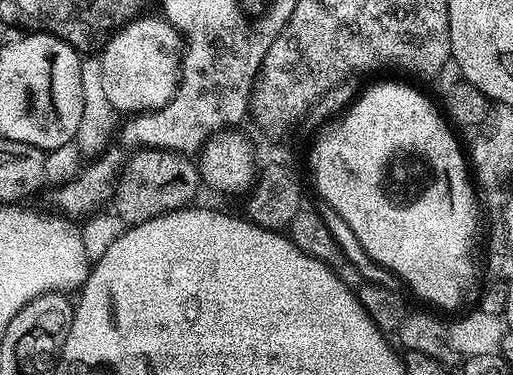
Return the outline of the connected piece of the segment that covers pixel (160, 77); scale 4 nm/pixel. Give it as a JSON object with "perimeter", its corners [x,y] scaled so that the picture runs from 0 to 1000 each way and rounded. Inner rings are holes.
{"perimeter":[[[269,43],[205,115],[195,144],[201,248],[232,301],[306,296],[337,264],[353,208],[359,107],[316,43]]]}

